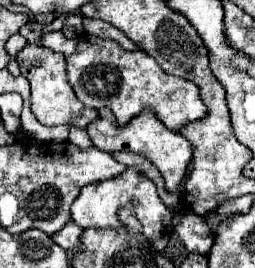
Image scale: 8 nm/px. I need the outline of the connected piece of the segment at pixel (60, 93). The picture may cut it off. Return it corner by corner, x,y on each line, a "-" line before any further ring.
27,45
19,55
17,62
20,65
21,73
31,83
31,111
43,125
75,125
85,129
95,117
99,115
97,109
89,109
71,91
69,79
67,79
67,63
63,53
55,53
43,45

